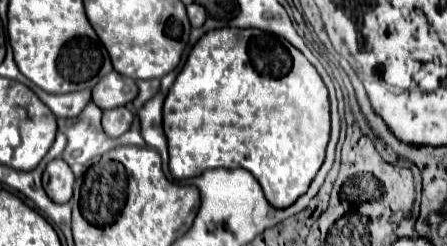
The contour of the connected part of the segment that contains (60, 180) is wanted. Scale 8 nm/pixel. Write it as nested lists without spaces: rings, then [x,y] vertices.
[[[55,159],[47,165],[43,173],[43,185],[45,193],[49,193],[51,201],[55,203],[67,203],[73,195],[73,171],[63,159]]]

